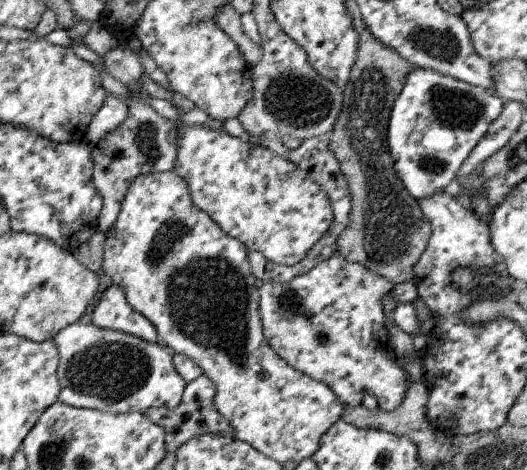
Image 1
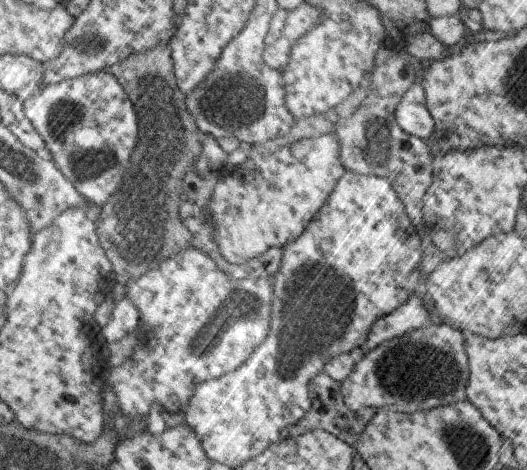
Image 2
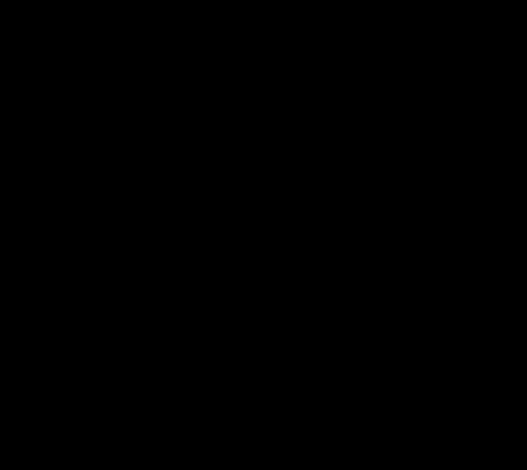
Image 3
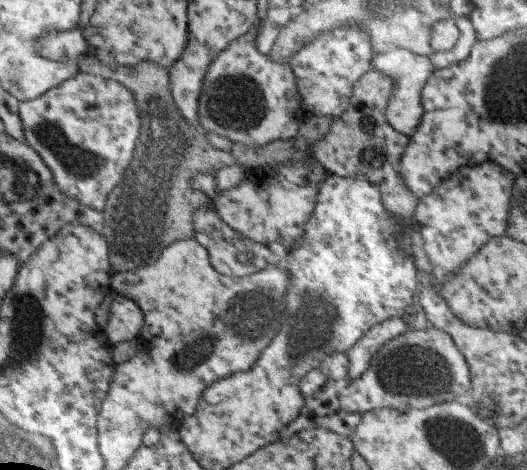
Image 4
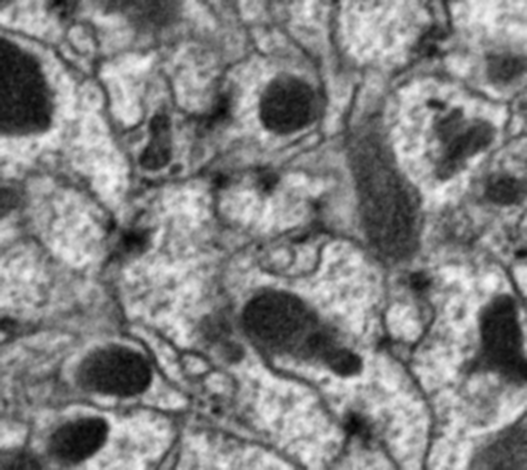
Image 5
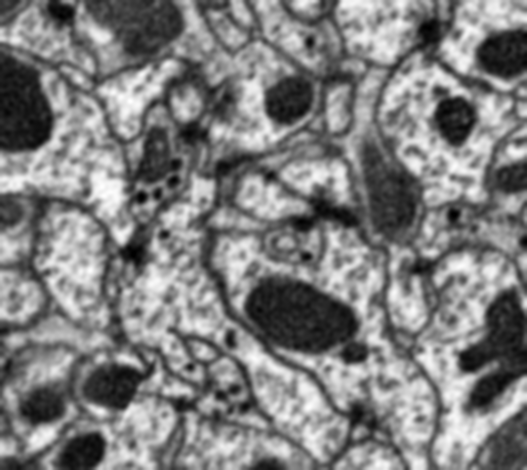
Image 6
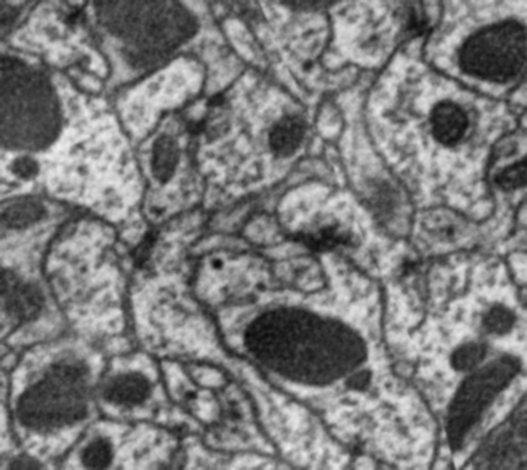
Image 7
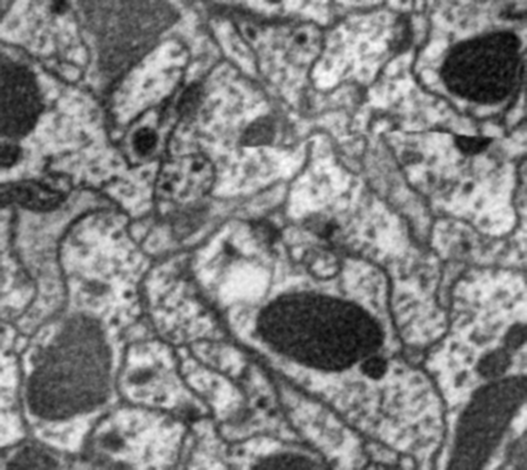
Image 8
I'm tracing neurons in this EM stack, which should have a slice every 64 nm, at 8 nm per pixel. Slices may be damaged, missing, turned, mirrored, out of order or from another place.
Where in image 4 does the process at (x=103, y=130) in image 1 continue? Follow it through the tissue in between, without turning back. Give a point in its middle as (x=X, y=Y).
(x=408, y=71)

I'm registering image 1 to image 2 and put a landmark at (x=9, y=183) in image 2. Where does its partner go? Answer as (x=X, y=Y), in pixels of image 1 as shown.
(x=517, y=183)

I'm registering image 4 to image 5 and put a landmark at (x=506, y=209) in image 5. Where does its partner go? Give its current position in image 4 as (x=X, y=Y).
(x=20, y=209)

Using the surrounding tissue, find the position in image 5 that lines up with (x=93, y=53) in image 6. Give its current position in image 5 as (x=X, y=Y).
(x=97, y=40)

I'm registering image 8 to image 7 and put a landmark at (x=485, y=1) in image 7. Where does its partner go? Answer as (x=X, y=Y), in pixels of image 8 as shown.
(x=474, y=17)

